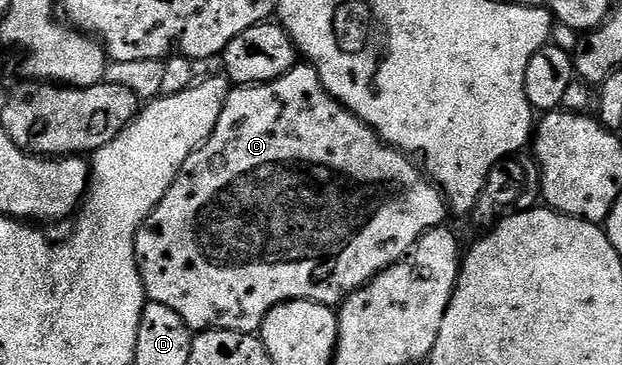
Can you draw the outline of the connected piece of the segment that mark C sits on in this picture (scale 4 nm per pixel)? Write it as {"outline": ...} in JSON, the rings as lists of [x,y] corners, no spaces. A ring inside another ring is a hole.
{"outline":[[[299,65],[267,83],[231,86],[224,109],[216,121],[216,129],[208,141],[197,147],[188,161],[184,161],[168,193],[164,193],[154,212],[142,222],[142,228],[134,238],[134,248],[149,302],[176,309],[176,313],[180,313],[186,326],[194,333],[239,331],[253,335],[261,332],[267,313],[290,299],[307,299],[313,303],[323,303],[325,307],[345,303],[347,295],[356,293],[381,271],[387,271],[394,263],[399,263],[417,245],[421,235],[427,235],[434,227],[443,226],[447,222],[446,215],[446,196],[439,191],[437,183],[424,174],[423,168],[411,156],[389,147],[374,132],[374,128],[360,121],[360,117],[348,111],[343,103],[333,99],[328,89],[324,89],[318,70],[313,65]]]}

